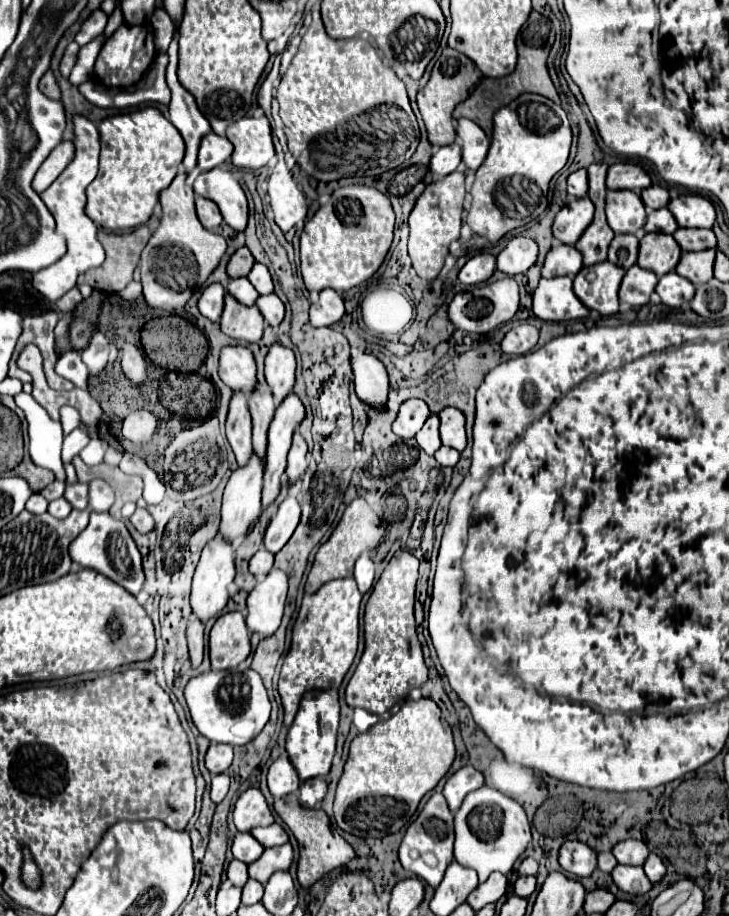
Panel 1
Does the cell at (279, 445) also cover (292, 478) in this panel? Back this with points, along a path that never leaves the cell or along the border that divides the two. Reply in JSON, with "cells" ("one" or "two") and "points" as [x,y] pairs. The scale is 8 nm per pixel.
{"cells":"two","points":[[284,480],[286,475],[286,467],[288,464],[288,453],[290,447],[292,446],[292,437],[294,436],[294,433],[298,431]]}

